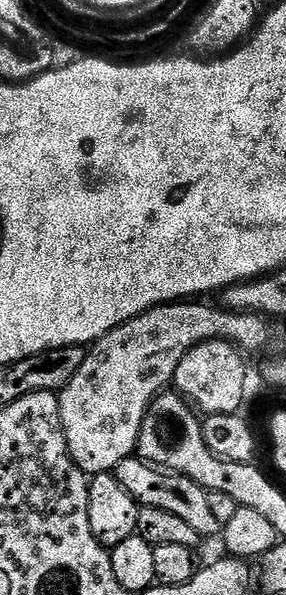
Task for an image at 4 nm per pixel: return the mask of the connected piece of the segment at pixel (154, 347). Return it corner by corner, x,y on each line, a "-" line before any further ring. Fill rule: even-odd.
207,302
162,303
159,307
153,307
151,311
118,325
87,348
82,369
78,369
75,377
58,395
60,420
68,452
74,465
78,465
78,469
82,469
85,475
91,477
115,472
118,461
133,458
148,406
175,380
178,365
190,349
211,339
225,339
249,356
256,355
263,349
264,342
268,339
269,323
265,316
244,315
241,311
230,311
220,305
207,307
204,303

